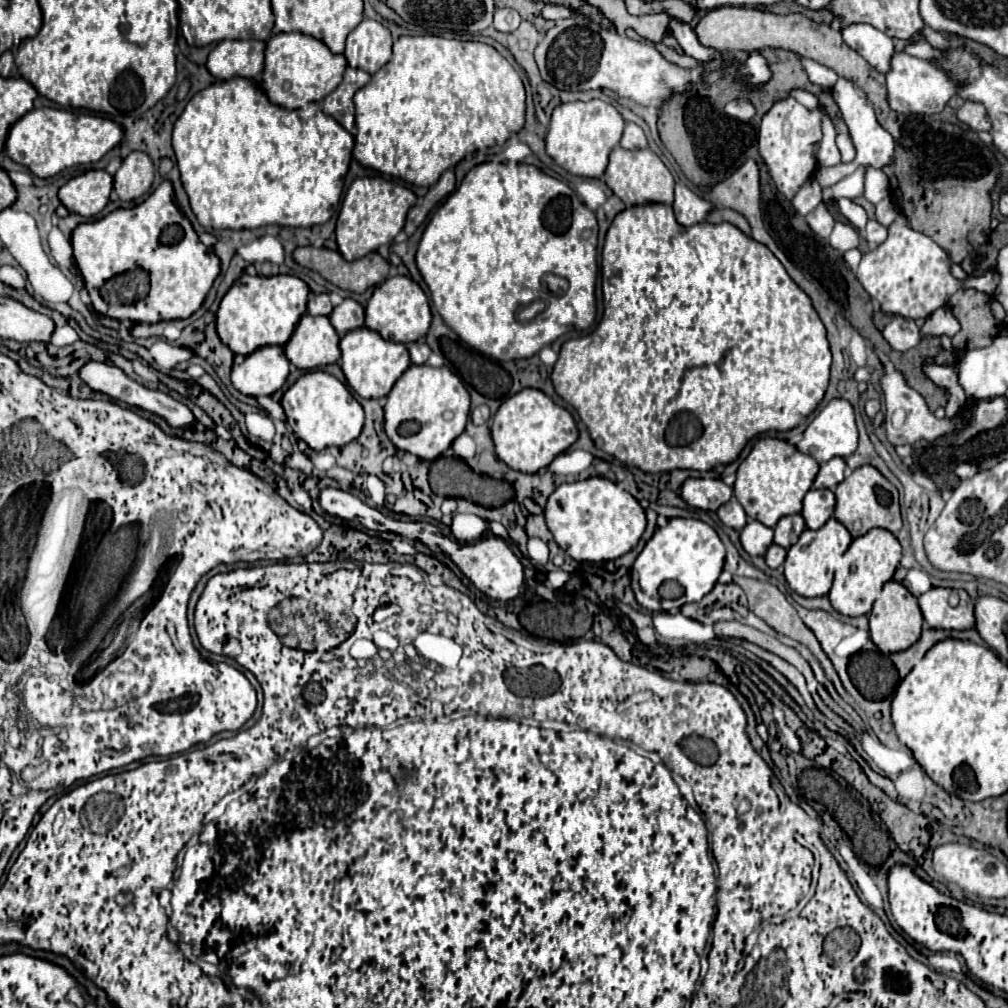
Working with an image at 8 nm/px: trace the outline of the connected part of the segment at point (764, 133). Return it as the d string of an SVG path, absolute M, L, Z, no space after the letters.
M793 97L779 99L763 115L759 129L759 155L767 165L767 171L775 181L777 189L787 199L793 199L799 187L813 175L815 169L813 151L815 151L815 143L821 141L821 117L823 117L823 109L811 111Z

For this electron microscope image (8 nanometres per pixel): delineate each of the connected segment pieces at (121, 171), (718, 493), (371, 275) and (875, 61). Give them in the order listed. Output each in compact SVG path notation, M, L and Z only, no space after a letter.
M133 151L123 159L121 167L117 169L113 177L115 179L113 189L121 201L139 199L149 191L153 183L153 173L155 173L155 167L149 155L143 151Z
M699 477L687 479L681 487L681 497L687 505L703 511L717 511L719 505L727 503L733 495L733 489L727 487L721 479Z
M297 247L293 259L303 267L321 273L329 283L355 293L379 285L389 273L389 263L379 253L369 253L349 263L339 251L329 251L325 247Z
M857 23L843 29L843 41L853 51L857 51L873 69L881 71L883 75L889 73L889 59L895 55L891 37L871 25Z

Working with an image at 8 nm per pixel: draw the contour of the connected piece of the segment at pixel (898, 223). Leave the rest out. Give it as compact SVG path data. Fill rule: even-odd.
M899 215L889 225L889 235L887 235L885 243L881 243L877 249L863 255L859 269L857 269L857 279L861 281L865 291L875 301L879 301L883 312L895 313L895 315L913 320L925 319L937 307L947 305L949 297L959 287L973 287L981 293L993 295L993 291L999 283L997 271L987 271L983 277L971 277L971 279L967 277L963 281L955 279L949 273L947 253L933 239L911 229L903 215Z

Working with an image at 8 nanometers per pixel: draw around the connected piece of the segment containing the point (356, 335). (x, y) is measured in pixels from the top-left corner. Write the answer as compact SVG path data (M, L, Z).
M359 327L357 331L349 331L349 335L343 335L339 341L341 349L341 369L345 373L347 383L365 399L379 399L385 397L393 383L399 379L399 375L409 367L409 353L403 343L387 341L375 331L369 331L367 327Z

